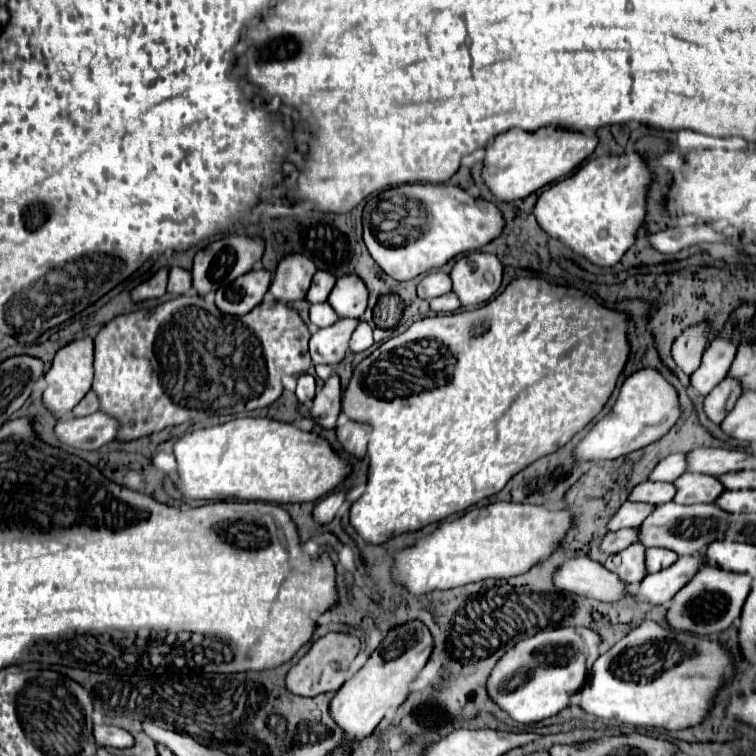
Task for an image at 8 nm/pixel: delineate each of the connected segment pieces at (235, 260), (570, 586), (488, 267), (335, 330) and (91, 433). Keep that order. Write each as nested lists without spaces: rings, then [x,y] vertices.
[[[227,235],[223,239],[217,239],[195,255],[195,263],[191,269],[193,289],[197,291],[199,297],[205,297],[207,293],[217,291],[221,285],[229,285],[239,275],[245,275],[247,271],[251,271],[251,267],[261,259],[261,255],[263,255],[263,241],[261,239],[249,239],[249,237],[241,237],[241,235],[239,237]]]
[[[589,557],[565,559],[553,573],[553,585],[561,591],[609,603],[629,595],[625,583],[617,575]]]
[[[467,253],[451,269],[453,293],[463,307],[481,305],[493,297],[501,285],[503,265],[491,253]]]
[[[339,319],[335,325],[319,329],[309,341],[313,365],[337,365],[345,357],[347,341],[357,323],[357,319]]]
[[[93,413],[87,417],[67,417],[55,427],[55,437],[75,449],[95,451],[113,441],[117,433],[117,421],[105,413]]]

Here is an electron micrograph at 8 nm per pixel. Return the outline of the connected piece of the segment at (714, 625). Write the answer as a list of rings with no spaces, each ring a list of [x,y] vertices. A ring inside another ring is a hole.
[[[701,567],[695,573],[695,577],[675,593],[667,609],[667,623],[675,631],[687,631],[699,637],[721,633],[741,615],[741,607],[747,599],[749,585],[751,585],[749,575],[723,571],[719,567]]]

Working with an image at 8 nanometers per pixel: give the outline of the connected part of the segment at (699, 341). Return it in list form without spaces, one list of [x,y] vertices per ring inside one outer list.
[[[705,323],[693,325],[673,343],[671,357],[685,375],[693,375],[695,369],[699,367],[701,355],[707,347],[707,341],[705,341],[707,333],[709,333],[709,327]]]

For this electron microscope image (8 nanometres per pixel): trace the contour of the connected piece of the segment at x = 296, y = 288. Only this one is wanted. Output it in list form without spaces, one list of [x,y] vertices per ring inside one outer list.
[[[287,255],[275,271],[275,279],[269,293],[281,303],[293,303],[305,299],[311,279],[315,275],[315,265],[303,255]]]

